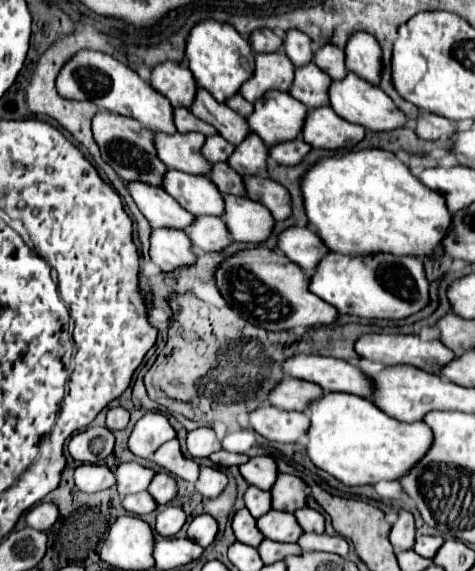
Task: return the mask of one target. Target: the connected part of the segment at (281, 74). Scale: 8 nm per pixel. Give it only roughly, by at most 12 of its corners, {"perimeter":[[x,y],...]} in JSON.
{"perimeter":[[284,51],[256,53],[240,95],[254,103],[268,89],[288,91],[294,65]]}

